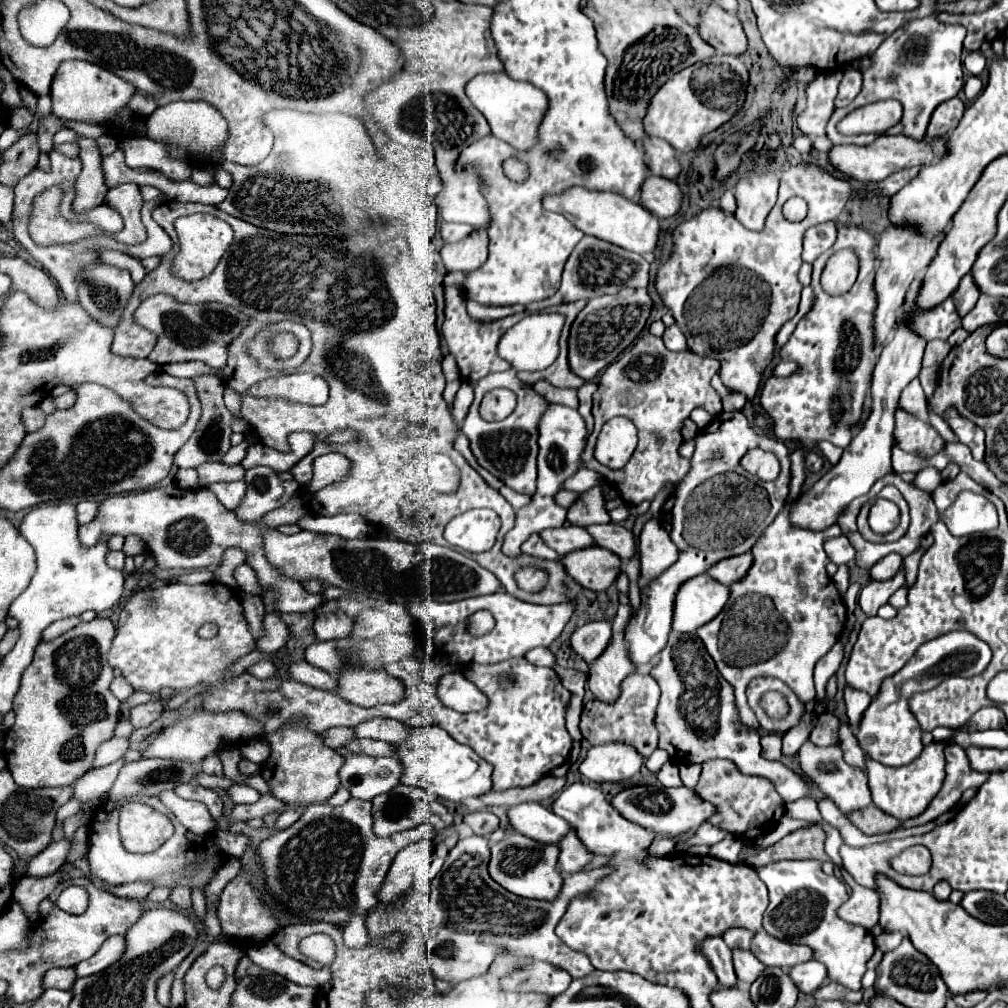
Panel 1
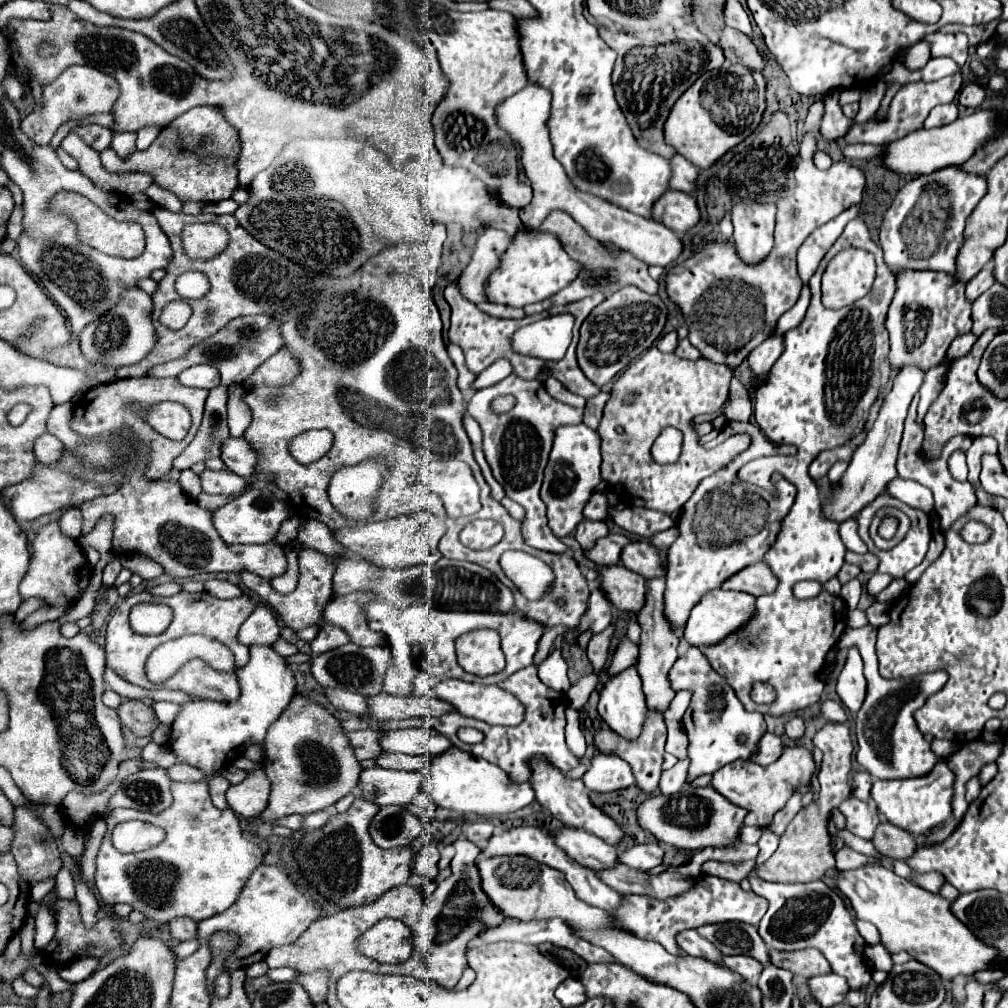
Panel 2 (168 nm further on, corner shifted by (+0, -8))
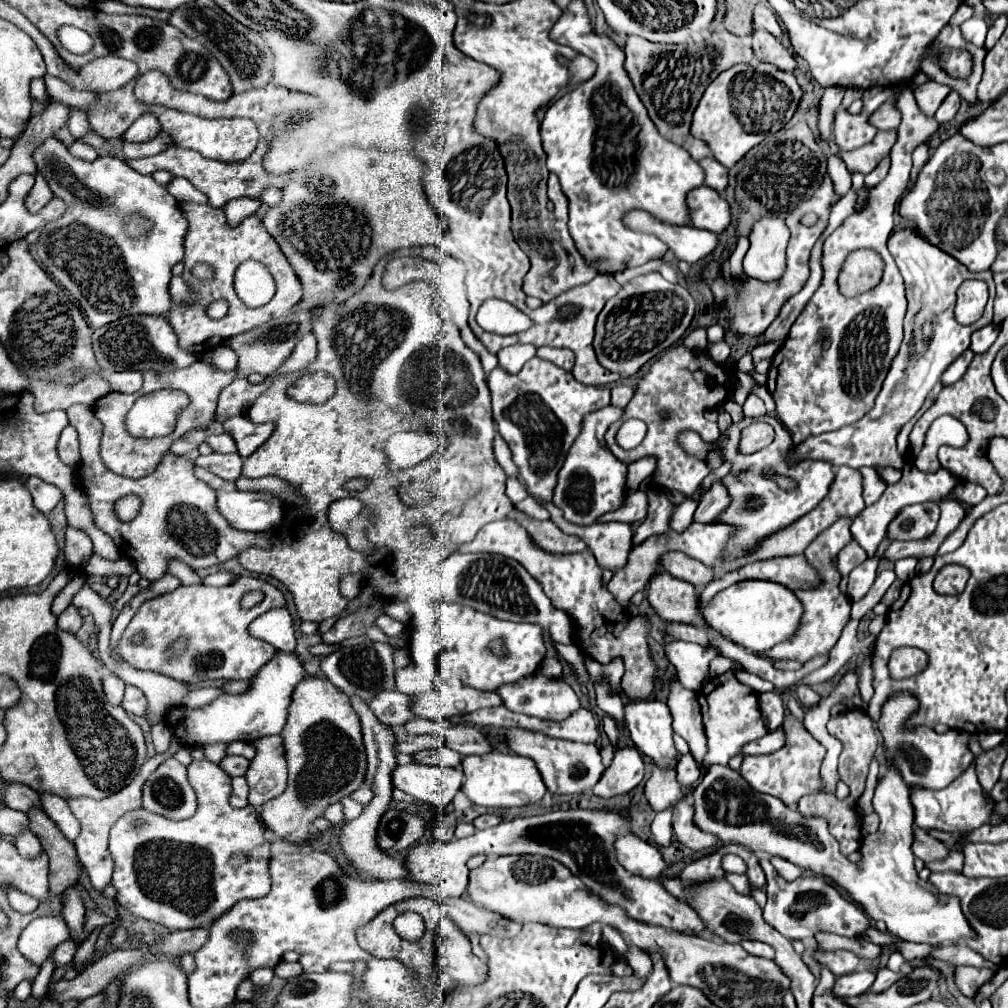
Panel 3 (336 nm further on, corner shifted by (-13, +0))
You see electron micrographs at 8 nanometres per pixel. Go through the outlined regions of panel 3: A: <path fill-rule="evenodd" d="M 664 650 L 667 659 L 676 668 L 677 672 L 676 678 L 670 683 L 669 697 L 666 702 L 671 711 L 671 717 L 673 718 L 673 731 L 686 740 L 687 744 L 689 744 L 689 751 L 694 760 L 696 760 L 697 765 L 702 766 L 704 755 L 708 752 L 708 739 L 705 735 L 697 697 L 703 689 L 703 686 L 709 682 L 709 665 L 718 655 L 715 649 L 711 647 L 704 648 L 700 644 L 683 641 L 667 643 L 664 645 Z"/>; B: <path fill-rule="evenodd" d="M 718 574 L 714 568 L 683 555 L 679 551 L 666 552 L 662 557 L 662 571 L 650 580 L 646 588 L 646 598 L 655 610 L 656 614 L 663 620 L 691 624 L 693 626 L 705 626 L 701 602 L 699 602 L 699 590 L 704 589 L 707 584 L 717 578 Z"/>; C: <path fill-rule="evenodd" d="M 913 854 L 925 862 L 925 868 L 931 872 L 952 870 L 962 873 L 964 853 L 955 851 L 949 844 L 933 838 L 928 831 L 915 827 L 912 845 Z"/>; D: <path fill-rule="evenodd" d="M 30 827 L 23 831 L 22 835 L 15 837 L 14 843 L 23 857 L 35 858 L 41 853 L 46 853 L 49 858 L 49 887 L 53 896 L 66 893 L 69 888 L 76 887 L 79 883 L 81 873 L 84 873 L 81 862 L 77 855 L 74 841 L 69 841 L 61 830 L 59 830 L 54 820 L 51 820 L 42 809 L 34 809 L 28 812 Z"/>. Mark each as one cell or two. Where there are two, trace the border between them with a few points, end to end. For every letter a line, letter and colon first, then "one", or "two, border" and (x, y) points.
A: two, border (676, 677), (684, 687), (692, 689), (698, 694)
B: two, border (662, 571), (666, 570), (674, 577), (688, 581), (699, 589)
C: two, border (951, 848), (946, 858), (925, 863)
D: two, border (29, 828), (40, 842), (44, 852)

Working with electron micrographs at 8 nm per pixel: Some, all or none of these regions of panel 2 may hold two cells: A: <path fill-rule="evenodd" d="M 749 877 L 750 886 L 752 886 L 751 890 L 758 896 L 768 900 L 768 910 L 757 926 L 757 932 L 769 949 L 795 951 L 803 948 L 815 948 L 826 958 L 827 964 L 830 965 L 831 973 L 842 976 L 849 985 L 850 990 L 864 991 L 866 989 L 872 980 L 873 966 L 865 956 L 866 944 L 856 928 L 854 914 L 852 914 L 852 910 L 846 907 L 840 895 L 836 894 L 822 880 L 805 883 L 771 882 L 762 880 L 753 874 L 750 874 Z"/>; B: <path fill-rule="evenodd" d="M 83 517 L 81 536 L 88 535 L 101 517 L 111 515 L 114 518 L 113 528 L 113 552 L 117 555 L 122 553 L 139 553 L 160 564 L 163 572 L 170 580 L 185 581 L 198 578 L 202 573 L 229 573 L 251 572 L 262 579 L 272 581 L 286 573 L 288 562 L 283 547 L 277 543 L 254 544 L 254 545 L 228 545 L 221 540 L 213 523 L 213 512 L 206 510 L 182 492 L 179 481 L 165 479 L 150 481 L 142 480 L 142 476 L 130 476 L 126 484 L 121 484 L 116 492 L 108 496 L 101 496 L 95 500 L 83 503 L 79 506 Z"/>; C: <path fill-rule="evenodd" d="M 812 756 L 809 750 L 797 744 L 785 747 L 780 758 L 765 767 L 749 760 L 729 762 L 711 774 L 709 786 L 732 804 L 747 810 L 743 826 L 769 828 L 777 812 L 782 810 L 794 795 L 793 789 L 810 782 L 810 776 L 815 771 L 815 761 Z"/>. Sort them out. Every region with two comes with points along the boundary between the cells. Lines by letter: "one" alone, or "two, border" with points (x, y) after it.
A: one
B: one
C: one

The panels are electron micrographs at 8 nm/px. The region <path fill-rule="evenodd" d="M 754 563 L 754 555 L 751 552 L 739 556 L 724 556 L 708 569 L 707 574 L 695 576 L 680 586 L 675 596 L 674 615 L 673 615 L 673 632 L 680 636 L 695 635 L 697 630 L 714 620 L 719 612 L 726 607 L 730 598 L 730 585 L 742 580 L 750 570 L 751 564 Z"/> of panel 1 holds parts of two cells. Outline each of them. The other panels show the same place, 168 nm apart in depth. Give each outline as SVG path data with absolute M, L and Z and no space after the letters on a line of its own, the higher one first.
M751 552L739 556L724 556L708 569L708 575L712 576L718 582L731 585L742 580L754 563L754 555Z
M707 574L695 576L680 586L675 596L674 615L673 615L673 632L680 636L695 635L697 630L714 620L719 612L726 607L730 598L730 585L722 584Z

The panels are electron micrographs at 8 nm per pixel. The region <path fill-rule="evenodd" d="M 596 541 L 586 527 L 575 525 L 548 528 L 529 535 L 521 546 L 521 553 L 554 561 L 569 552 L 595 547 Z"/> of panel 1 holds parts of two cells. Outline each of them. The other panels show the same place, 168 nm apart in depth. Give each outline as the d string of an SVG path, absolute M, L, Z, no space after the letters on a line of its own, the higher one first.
M575 525L548 528L539 531L540 537L546 541L551 549L558 552L559 557L564 557L569 552L595 547L596 541L586 530L586 527Z
M539 532L529 535L528 539L523 542L521 553L537 557L537 559L551 561L559 559L558 552L555 552L546 544L546 541L540 537Z

